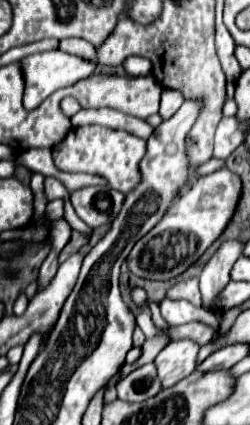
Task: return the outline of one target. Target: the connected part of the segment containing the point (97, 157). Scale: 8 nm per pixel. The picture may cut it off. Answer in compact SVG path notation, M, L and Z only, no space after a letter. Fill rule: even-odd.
M82 126L72 128L66 138L52 148L52 158L56 168L62 172L86 172L106 178L110 188L116 188L118 192L128 194L130 188L136 188L140 182L140 160L146 152L146 140L122 132L112 130L106 126Z

